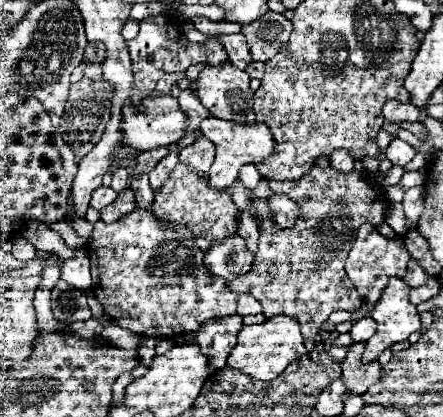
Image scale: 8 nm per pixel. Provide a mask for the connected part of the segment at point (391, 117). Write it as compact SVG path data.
M391 100L383 105L383 116L389 123L399 124L400 122L417 122L420 115L420 109L413 104L402 104Z

